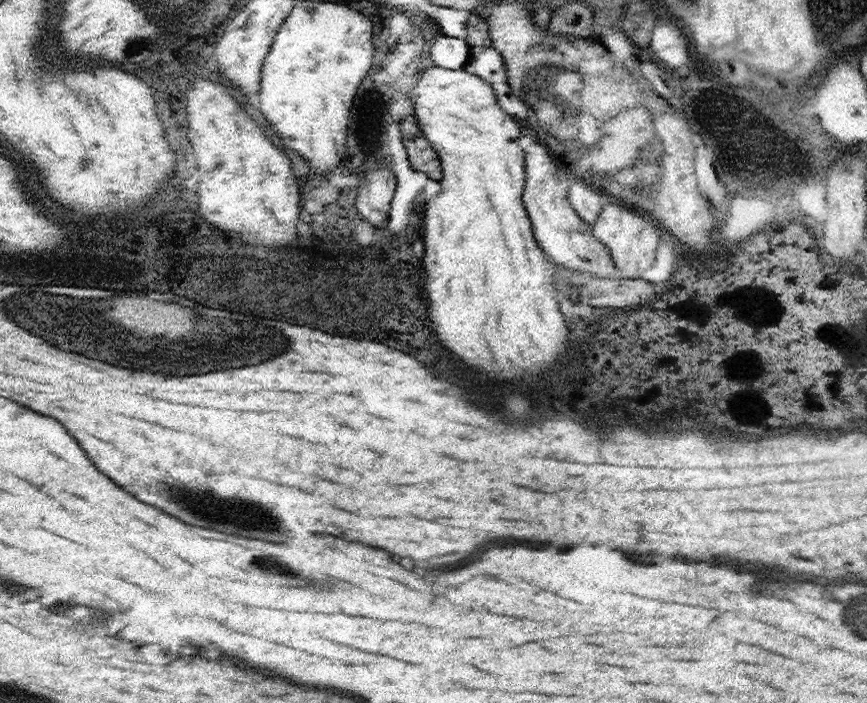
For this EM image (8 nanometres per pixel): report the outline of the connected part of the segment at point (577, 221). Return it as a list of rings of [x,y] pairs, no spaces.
[[[531,144],[525,152],[525,188],[521,202],[527,210],[537,246],[547,256],[547,260],[557,266],[561,264],[571,272],[591,272],[597,274],[597,278],[607,278],[613,274],[615,262],[611,260],[609,250],[593,236],[593,226],[583,224],[579,214],[571,208],[567,200],[569,186],[565,184],[569,182],[567,178],[561,178],[561,172],[555,172],[549,152],[539,144]]]

